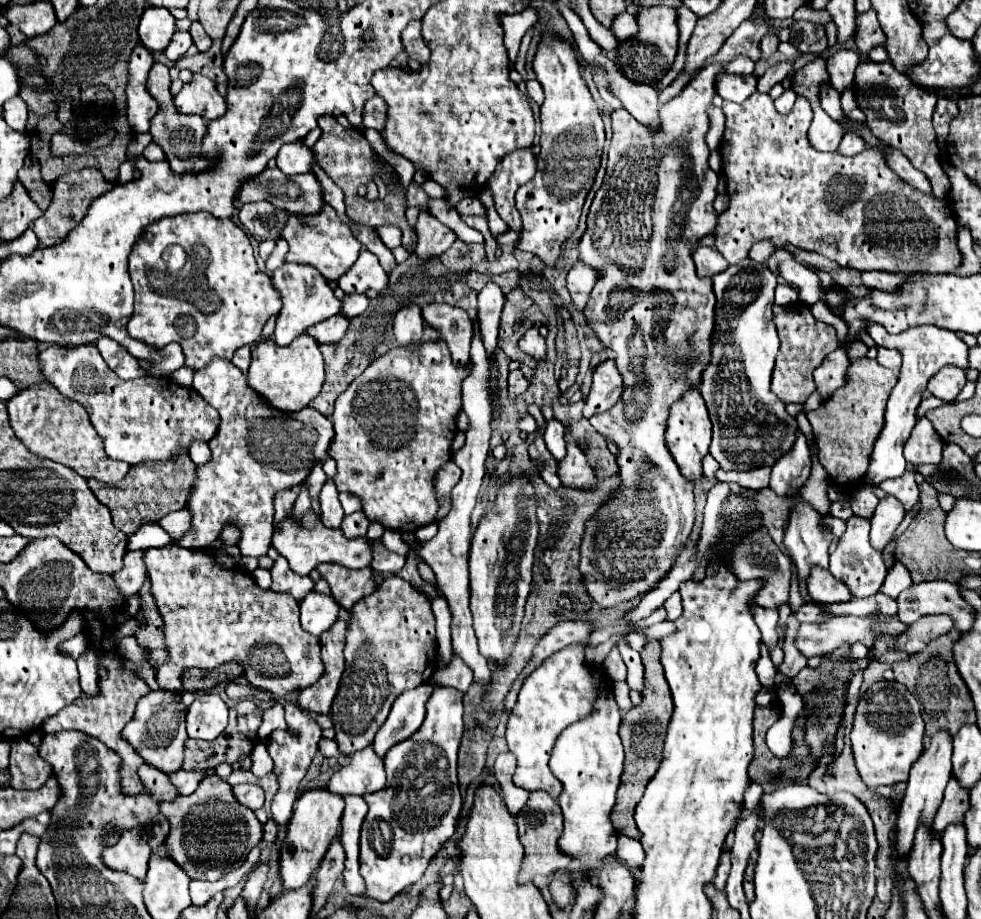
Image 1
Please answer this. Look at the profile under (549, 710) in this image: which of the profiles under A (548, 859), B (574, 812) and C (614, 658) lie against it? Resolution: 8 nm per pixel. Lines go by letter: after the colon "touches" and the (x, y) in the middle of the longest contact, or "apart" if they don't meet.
A: touches (547, 792)
B: touches (556, 742)
C: touches (607, 674)

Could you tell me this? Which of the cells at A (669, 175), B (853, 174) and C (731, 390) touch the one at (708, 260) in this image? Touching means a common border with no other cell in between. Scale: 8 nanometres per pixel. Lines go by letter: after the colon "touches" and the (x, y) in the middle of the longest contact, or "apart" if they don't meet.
A: touches (695, 266)
B: touches (721, 255)
C: touches (720, 272)

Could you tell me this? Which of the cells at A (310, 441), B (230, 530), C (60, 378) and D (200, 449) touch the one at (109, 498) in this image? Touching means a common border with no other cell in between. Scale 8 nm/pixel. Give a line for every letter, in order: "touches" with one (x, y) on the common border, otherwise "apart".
A: touches (190, 486)
B: apart
C: touches (163, 459)
D: touches (190, 457)

